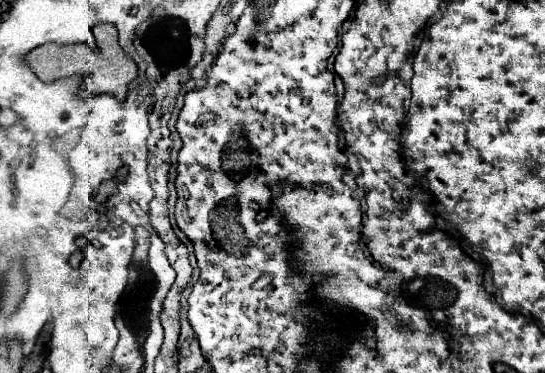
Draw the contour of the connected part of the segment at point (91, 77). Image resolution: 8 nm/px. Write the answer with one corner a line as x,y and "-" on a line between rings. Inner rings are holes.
99,22
93,28
97,52
89,50
85,44
71,44
71,46
61,46
55,42
49,42
45,46
39,46
31,50
25,56
25,64
43,80
43,82
55,82
59,78
69,78
75,74
83,76
83,90
91,92
93,96
99,94
111,94
119,102
125,102
127,98
127,86
129,82
137,80
137,66
133,58
119,46
117,42
117,28
115,24
-
107,38
107,40
105,40

